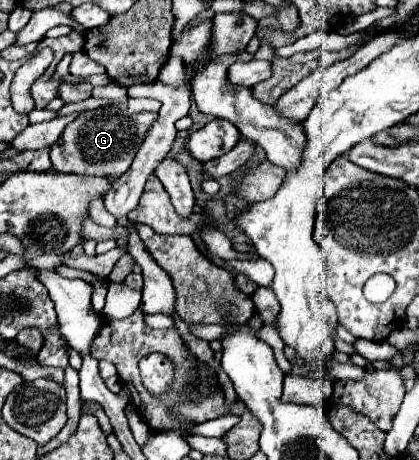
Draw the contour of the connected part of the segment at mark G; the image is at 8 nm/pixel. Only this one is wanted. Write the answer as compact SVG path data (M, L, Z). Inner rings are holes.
M101 106L81 112L61 134L61 142L49 146L53 168L59 172L77 172L91 176L121 176L133 162L135 152L145 140L146 132L157 120L155 112L131 114L125 106Z

